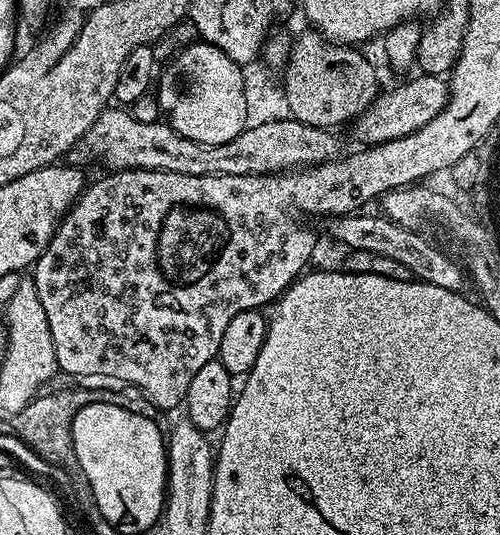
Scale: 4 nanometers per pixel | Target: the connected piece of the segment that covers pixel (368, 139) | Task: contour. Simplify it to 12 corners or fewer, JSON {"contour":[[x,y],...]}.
{"contour":[[438,75],[377,99],[352,128],[363,146],[412,135],[450,98]]}

